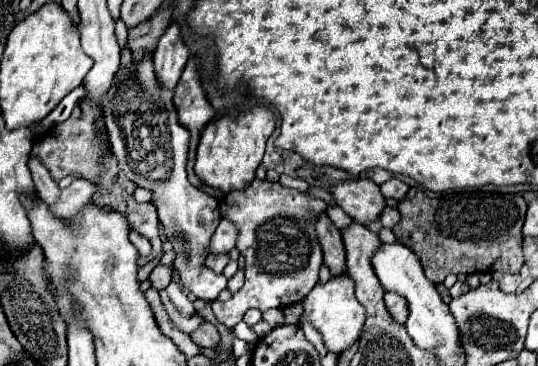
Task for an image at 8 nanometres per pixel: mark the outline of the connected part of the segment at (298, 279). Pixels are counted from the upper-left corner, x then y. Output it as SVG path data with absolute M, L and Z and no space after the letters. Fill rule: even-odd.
M255 179L243 191L231 191L229 195L223 197L221 215L225 219L233 221L239 229L237 249L245 257L245 285L229 301L225 301L225 303L213 301L211 303L213 313L221 325L225 325L227 329L233 329L243 319L245 311L251 307L257 307L261 311L281 309L281 307L287 307L289 303L293 305L293 303L299 303L305 299L305 295L311 291L311 287L317 285L319 269L323 265L323 251L321 251L317 235L315 235L315 219L325 211L327 211L325 201L313 199L305 193L295 191L295 189L281 187L279 183L261 181L261 179Z

